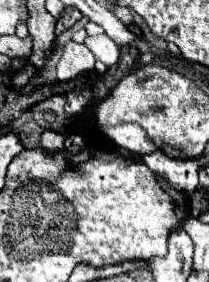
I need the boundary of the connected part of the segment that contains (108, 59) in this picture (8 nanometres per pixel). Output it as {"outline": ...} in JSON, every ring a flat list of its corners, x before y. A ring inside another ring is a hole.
{"outline":[[107,35,87,37,87,39,85,39,85,45,87,45,89,51,95,55,95,59,99,59,101,63,105,63,107,67,113,67,113,65,119,61,119,57,121,57,119,47,117,47]]}

